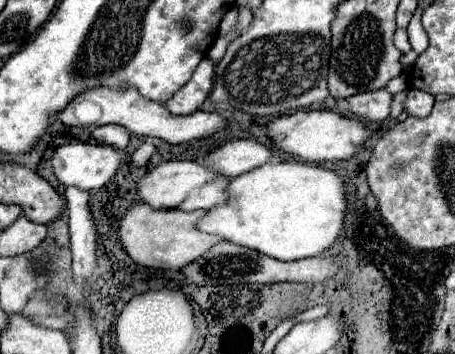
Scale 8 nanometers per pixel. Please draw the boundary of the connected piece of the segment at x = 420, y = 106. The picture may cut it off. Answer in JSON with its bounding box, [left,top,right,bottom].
[404,90,434,118]

